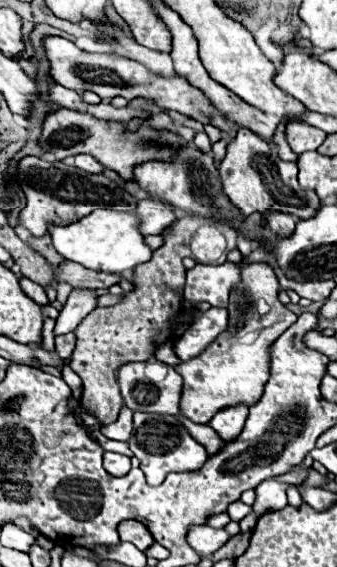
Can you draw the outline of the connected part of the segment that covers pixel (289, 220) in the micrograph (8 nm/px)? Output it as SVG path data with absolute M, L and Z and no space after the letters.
M271 212L269 214L269 228L271 232L275 230L275 236L291 236L291 232L295 230L295 216L289 214L281 214L281 212Z

